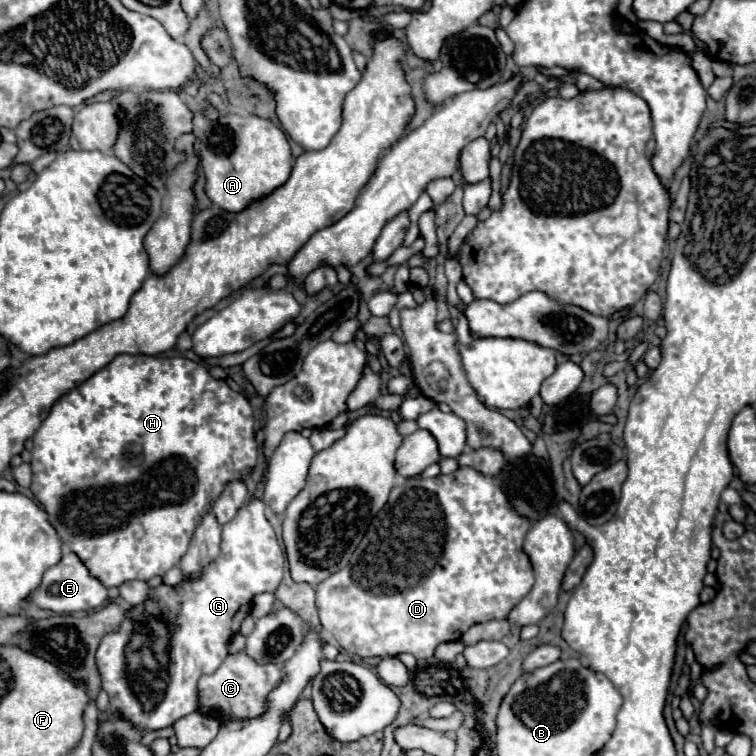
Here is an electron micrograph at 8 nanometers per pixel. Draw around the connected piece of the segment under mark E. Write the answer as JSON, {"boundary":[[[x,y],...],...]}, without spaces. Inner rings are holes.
{"boundary":[[[65,552],[63,560],[55,568],[49,568],[43,574],[39,592],[35,592],[35,596],[31,596],[31,602],[37,604],[39,608],[45,608],[45,610],[51,610],[57,614],[79,612],[79,610],[83,610],[83,612],[99,610],[107,602],[107,588],[103,586],[103,582],[99,578],[89,574],[85,564],[73,552]]]}

